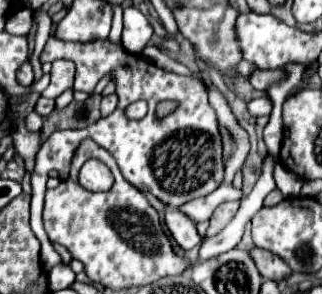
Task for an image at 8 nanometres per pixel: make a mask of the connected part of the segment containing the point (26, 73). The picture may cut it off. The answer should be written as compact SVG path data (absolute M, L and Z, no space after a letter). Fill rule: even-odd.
M29 61L19 67L19 71L17 71L17 81L19 81L23 87L29 87L29 85L33 83L33 69L31 69Z

